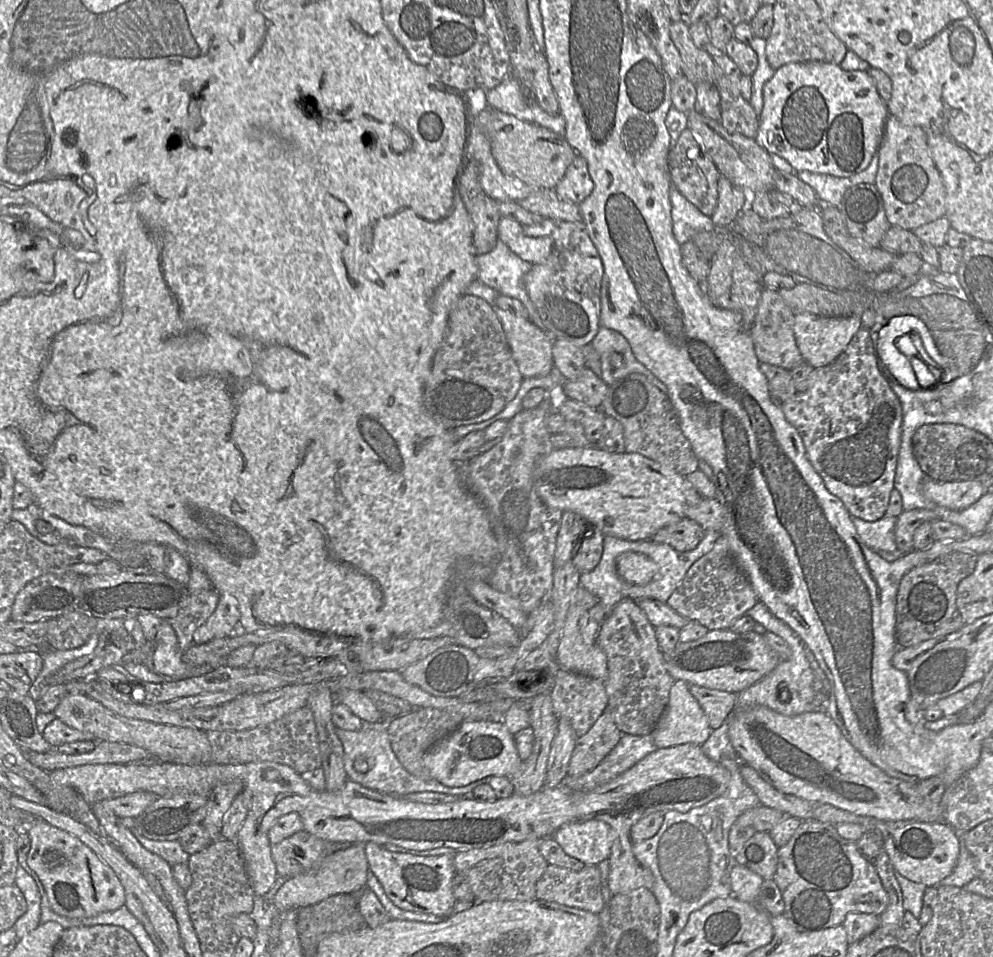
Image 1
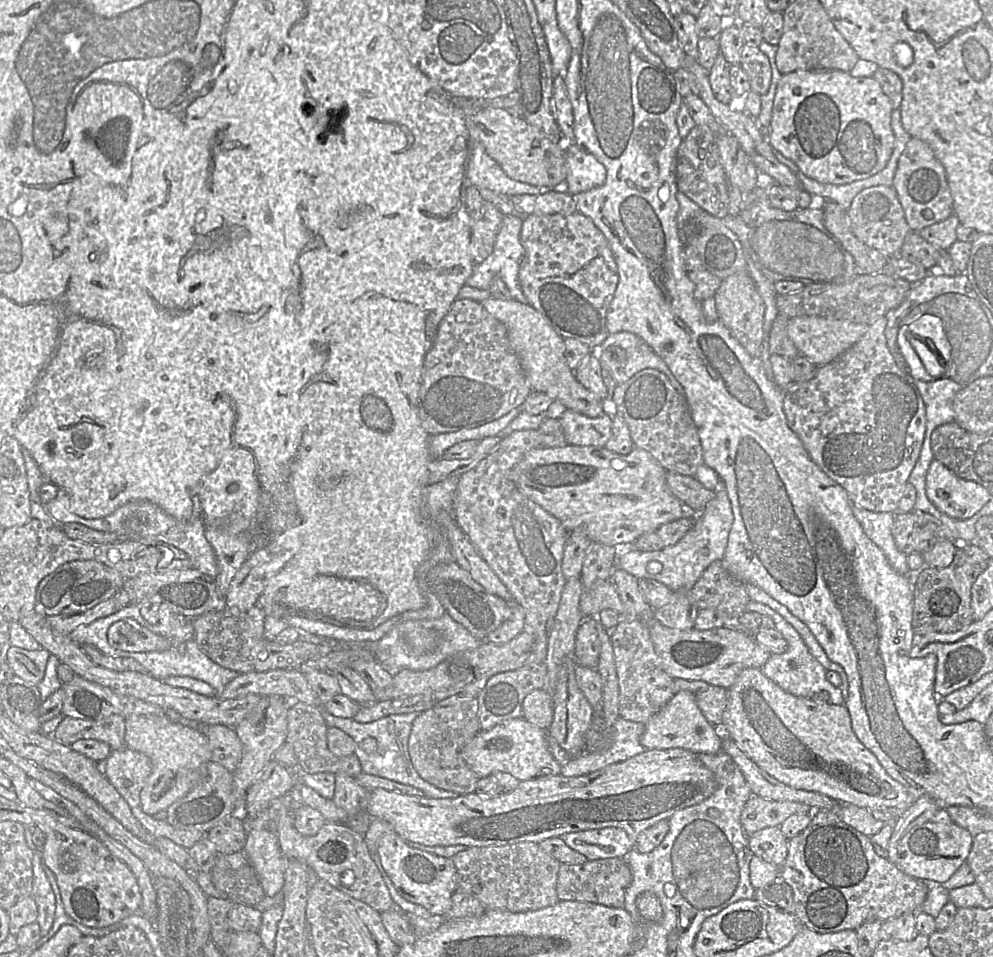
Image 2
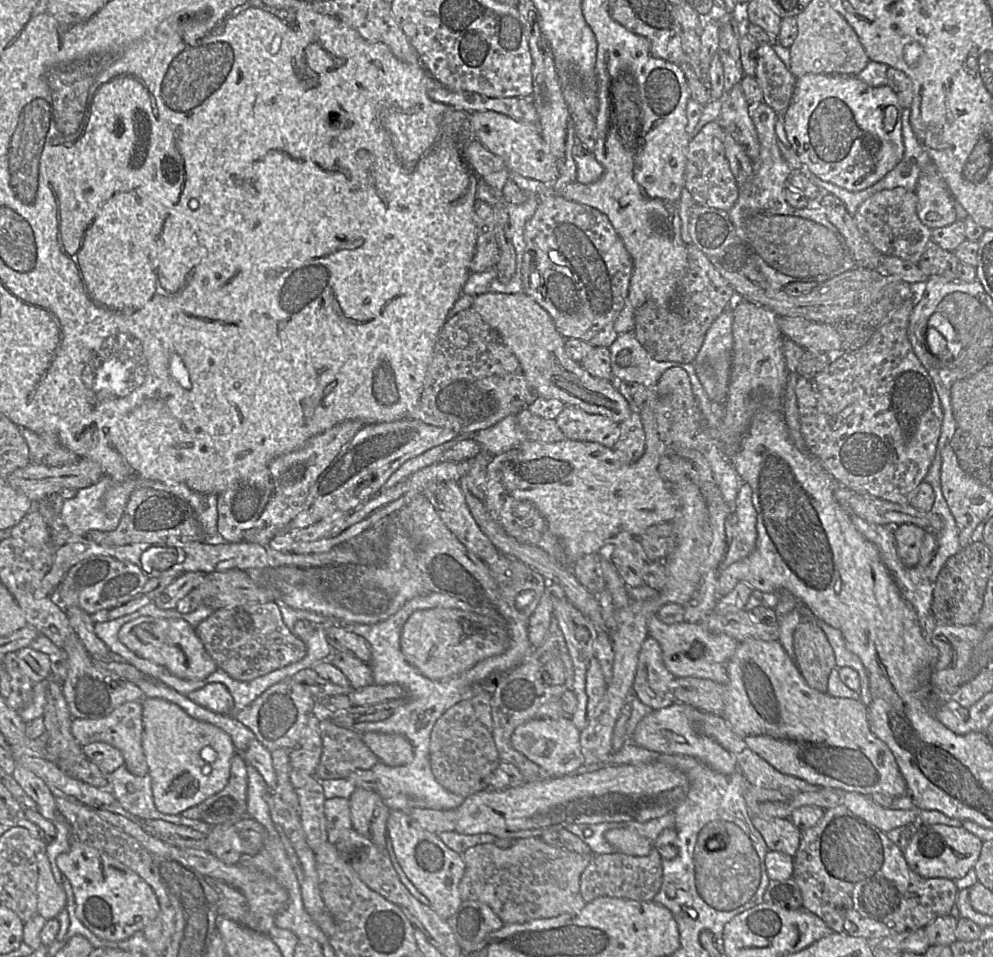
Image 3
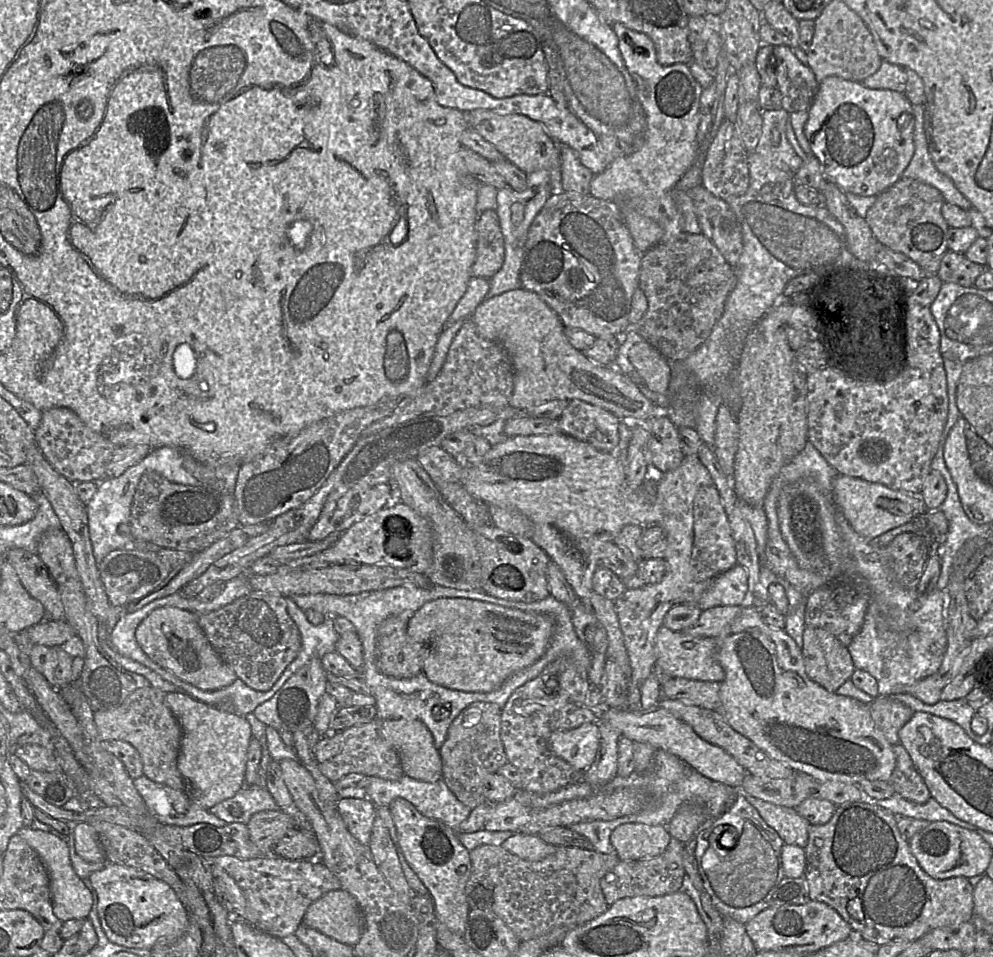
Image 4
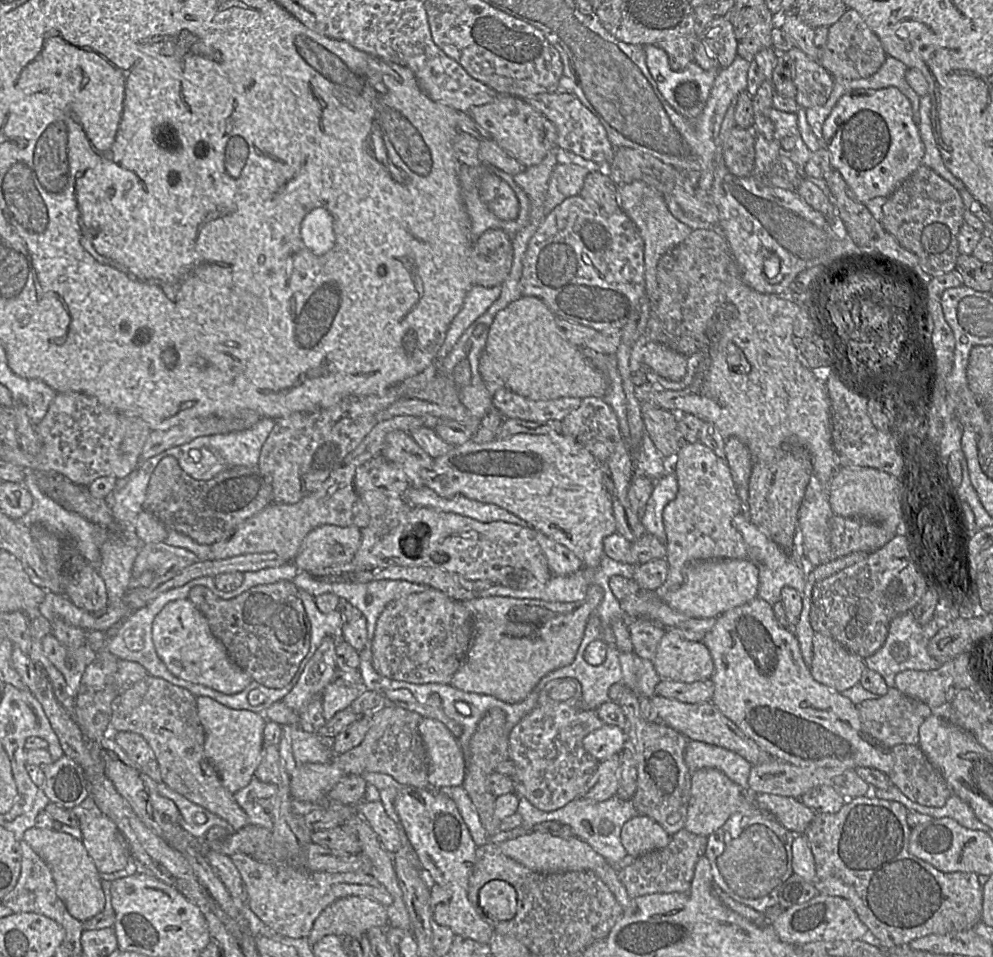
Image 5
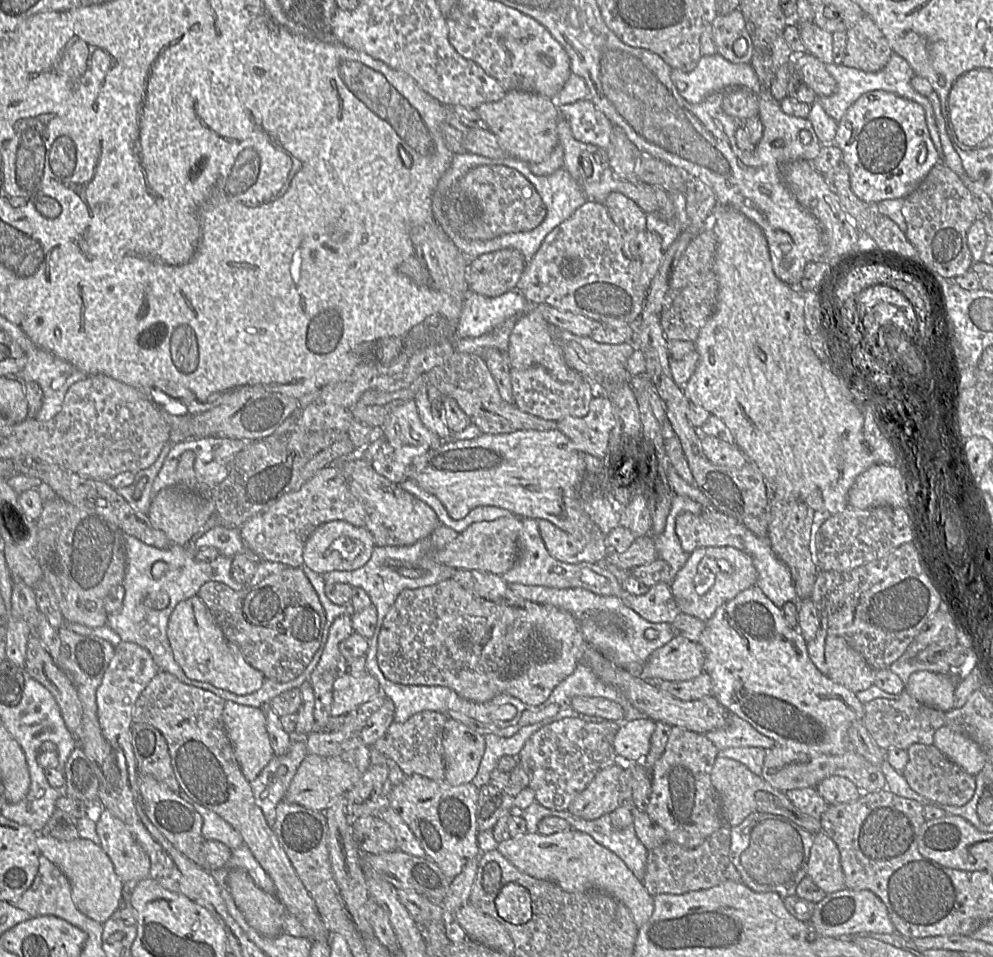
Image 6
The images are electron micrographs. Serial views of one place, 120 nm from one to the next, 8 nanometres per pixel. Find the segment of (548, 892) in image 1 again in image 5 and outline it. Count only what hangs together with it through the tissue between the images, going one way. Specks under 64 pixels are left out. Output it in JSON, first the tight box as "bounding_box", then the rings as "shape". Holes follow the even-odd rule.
{"bounding_box":[618,829,707,899],"shape":[[[682,829],[671,836],[668,845],[659,850],[634,858],[632,863],[618,871],[619,880],[632,899],[655,893],[688,892],[696,863],[705,854],[707,836],[696,835]]]}

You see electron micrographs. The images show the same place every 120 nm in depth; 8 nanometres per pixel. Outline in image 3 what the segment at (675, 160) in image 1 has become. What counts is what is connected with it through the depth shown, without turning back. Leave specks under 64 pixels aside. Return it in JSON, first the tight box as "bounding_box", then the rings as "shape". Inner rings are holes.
{"bounding_box":[684,121,740,212],"shape":[[[712,121],[691,138],[687,150],[684,187],[696,203],[729,212],[738,200],[740,186],[725,155],[726,134],[718,122]]]}

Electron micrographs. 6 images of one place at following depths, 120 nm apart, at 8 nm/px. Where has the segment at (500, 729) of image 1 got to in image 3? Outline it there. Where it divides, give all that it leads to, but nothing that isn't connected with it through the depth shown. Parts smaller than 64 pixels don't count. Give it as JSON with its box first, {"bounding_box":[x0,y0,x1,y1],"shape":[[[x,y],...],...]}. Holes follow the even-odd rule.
{"bounding_box":[511,717,585,778],"shape":[[[570,717],[557,720],[534,719],[518,726],[511,736],[512,746],[529,760],[546,770],[551,778],[571,775],[585,762],[581,745],[581,731]]]}

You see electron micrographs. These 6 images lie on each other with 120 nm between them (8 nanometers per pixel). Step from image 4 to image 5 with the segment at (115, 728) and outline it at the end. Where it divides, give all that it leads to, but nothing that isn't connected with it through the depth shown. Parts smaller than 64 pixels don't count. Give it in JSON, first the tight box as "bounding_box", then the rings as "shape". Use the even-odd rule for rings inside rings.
{"bounding_box":[110,675,250,830],"shape":[[[148,675],[111,705],[110,728],[115,733],[129,731],[144,737],[159,764],[161,780],[193,803],[218,815],[239,830],[250,824],[247,813],[227,790],[205,755],[205,730],[197,713],[196,696],[162,678]]]}

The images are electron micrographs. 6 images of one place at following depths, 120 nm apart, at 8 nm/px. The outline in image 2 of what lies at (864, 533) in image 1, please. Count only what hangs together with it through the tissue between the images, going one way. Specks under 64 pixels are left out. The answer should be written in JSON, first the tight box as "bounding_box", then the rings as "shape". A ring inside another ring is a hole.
{"bounding_box":[851,504,912,580],"shape":[[[851,504],[851,510],[865,534],[883,551],[893,569],[912,580],[908,555],[902,552],[893,536],[895,513],[873,512]]]}

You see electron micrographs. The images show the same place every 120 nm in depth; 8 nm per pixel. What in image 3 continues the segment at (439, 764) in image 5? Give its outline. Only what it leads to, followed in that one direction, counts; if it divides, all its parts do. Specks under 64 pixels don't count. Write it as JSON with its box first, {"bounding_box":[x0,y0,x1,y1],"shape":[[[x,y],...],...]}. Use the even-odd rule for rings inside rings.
{"bounding_box":[363,732,414,767],"shape":[[[371,732],[363,740],[380,761],[391,767],[404,766],[414,758],[411,742],[402,735]]]}

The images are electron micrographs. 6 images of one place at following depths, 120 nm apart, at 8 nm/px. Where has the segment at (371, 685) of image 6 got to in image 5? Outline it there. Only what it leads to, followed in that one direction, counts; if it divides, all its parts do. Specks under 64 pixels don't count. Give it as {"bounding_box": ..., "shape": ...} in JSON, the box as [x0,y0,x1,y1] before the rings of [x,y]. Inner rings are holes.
{"bounding_box":[321,682,368,721],"shape":[[[362,682],[353,686],[329,683],[321,693],[324,720],[328,721],[339,711],[349,708],[350,704],[365,691],[368,690]]]}

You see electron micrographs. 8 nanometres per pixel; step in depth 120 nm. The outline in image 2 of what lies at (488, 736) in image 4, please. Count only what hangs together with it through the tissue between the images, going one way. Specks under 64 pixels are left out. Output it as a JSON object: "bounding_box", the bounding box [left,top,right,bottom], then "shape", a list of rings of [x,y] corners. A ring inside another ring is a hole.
{"bounding_box":[408,698,480,796],"shape":[[[477,698],[419,714],[408,737],[408,752],[415,770],[440,789],[460,796],[474,793],[480,778],[467,766],[462,751],[480,731]]]}

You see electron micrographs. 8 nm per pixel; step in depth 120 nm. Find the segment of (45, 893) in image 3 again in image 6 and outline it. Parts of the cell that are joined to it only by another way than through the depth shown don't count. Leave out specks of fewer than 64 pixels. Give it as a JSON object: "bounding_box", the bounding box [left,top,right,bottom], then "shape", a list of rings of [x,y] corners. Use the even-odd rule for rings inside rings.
{"bounding_box":[37,832,126,923],"shape":[[[39,832],[37,846],[40,853],[55,864],[69,879],[71,896],[76,907],[86,916],[104,923],[119,908],[126,885],[116,874],[112,861],[104,850],[91,840],[77,838],[61,841]]]}

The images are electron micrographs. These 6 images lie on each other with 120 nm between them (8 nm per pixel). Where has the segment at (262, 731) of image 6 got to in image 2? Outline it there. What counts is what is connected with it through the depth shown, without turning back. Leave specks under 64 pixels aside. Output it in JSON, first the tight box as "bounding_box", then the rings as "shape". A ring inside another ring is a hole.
{"bounding_box":[126,714,210,816],"shape":[[[165,714],[129,717],[126,723],[126,747],[148,756],[152,772],[140,801],[144,813],[155,816],[183,798],[193,787],[197,772],[210,762],[206,736],[196,728],[171,721]]]}

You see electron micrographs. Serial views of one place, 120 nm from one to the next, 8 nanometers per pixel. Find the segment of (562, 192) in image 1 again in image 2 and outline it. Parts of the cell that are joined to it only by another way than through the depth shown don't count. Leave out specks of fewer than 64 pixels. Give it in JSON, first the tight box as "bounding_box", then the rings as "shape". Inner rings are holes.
{"bounding_box":[564,142,606,195],"shape":[[[575,142],[564,144],[567,162],[565,191],[571,195],[601,186],[606,178],[606,168],[592,154]]]}

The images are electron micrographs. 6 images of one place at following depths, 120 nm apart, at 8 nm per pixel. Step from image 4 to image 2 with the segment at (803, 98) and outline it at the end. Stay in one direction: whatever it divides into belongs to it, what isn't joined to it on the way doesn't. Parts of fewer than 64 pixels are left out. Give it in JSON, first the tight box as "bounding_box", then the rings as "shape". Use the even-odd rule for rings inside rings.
{"bounding_box":[740,43,772,95],"shape":[[[745,43],[740,54],[740,66],[748,76],[752,91],[759,95],[768,92],[772,83],[772,67],[758,46]]]}

